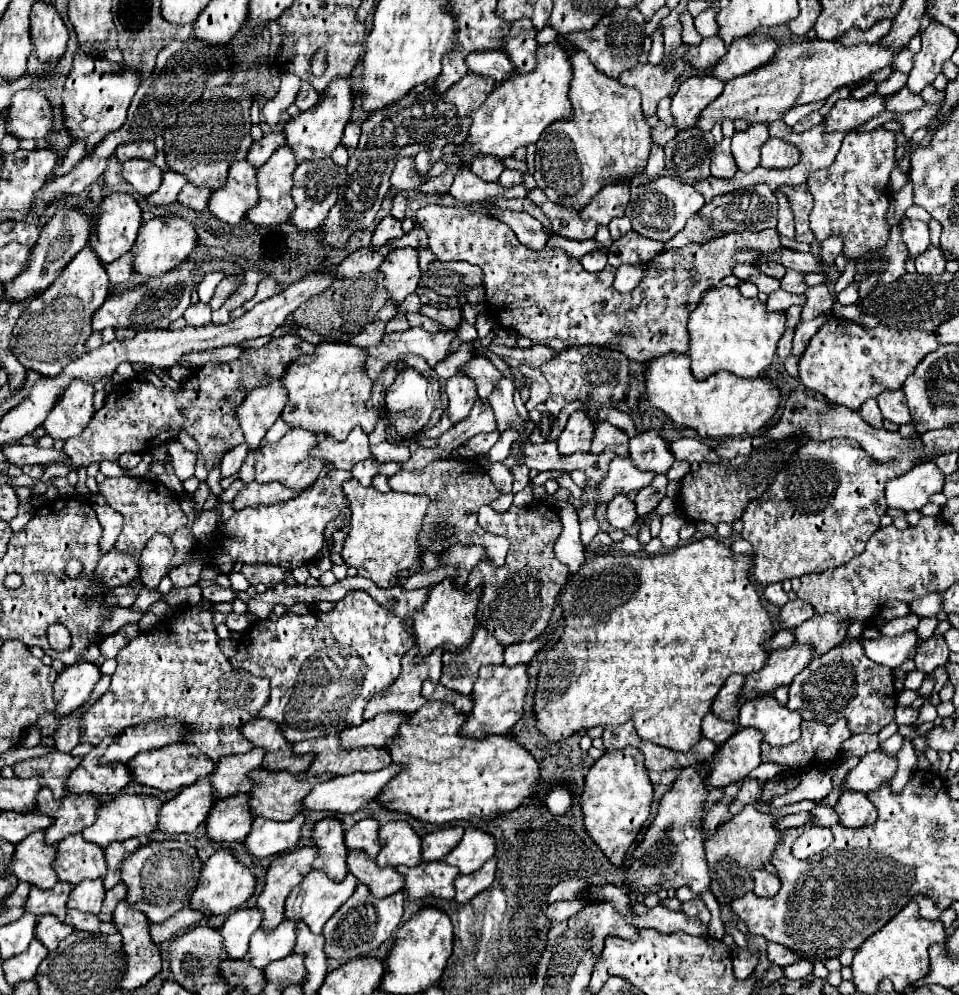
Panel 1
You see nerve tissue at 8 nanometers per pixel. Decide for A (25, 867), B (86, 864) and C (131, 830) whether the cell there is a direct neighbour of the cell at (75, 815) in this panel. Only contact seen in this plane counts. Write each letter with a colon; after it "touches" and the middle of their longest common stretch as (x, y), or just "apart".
A: touches (47, 842)
B: touches (68, 835)
C: touches (95, 819)

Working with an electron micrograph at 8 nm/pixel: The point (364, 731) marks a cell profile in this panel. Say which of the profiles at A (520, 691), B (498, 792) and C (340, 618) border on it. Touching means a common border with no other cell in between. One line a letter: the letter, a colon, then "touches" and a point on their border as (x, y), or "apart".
A: apart
B: touches (399, 730)
C: touches (351, 726)

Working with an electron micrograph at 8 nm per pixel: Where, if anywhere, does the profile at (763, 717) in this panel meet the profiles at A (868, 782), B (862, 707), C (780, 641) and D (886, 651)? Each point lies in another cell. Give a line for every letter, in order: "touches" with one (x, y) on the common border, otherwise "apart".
A: apart
B: touches (795, 711)
C: apart
D: apart

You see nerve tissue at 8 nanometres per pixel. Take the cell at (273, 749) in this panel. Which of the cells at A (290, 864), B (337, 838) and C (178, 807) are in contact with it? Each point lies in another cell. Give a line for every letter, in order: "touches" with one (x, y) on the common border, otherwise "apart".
A: apart
B: apart
C: apart

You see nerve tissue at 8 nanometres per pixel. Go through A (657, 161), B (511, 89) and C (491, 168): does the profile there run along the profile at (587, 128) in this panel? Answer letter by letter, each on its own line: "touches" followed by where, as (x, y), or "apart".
A: touches (648, 157)
B: touches (568, 98)
C: apart

